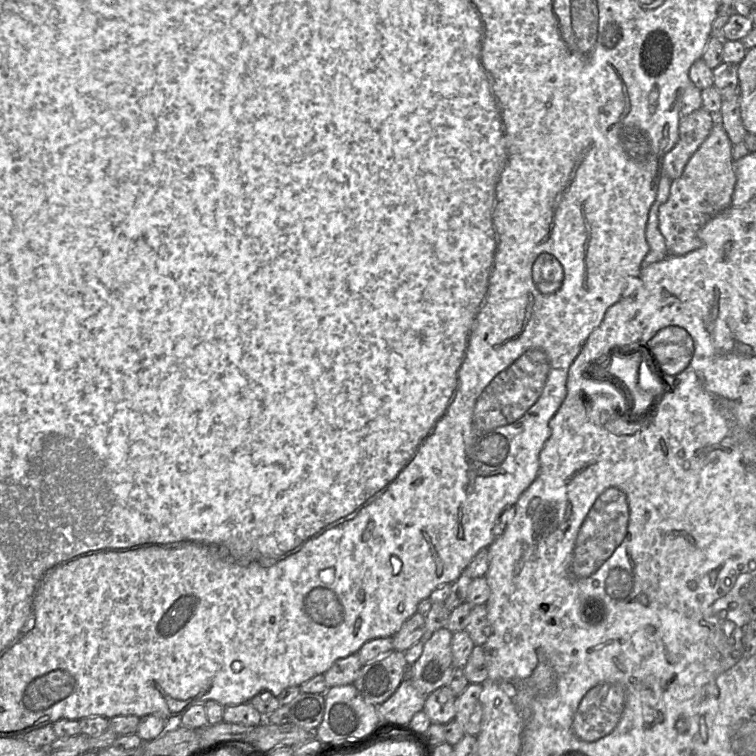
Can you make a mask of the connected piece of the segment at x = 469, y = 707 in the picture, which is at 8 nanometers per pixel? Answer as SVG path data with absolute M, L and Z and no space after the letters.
M469 683L463 693L457 696L455 720L460 724L465 734L477 736L481 731L482 690L482 684Z

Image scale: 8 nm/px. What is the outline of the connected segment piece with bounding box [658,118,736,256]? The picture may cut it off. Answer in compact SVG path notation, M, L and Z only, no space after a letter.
M716 118L710 134L692 155L682 175L671 181L669 197L658 210L659 230L665 239L668 255L682 256L700 248L699 230L731 206L736 184L732 147L727 133Z

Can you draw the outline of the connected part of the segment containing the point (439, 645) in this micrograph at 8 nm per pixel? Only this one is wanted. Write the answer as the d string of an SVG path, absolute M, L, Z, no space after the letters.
M446 627L435 631L426 640L421 656L413 664L412 681L424 695L449 684L454 670L452 636L453 633Z

